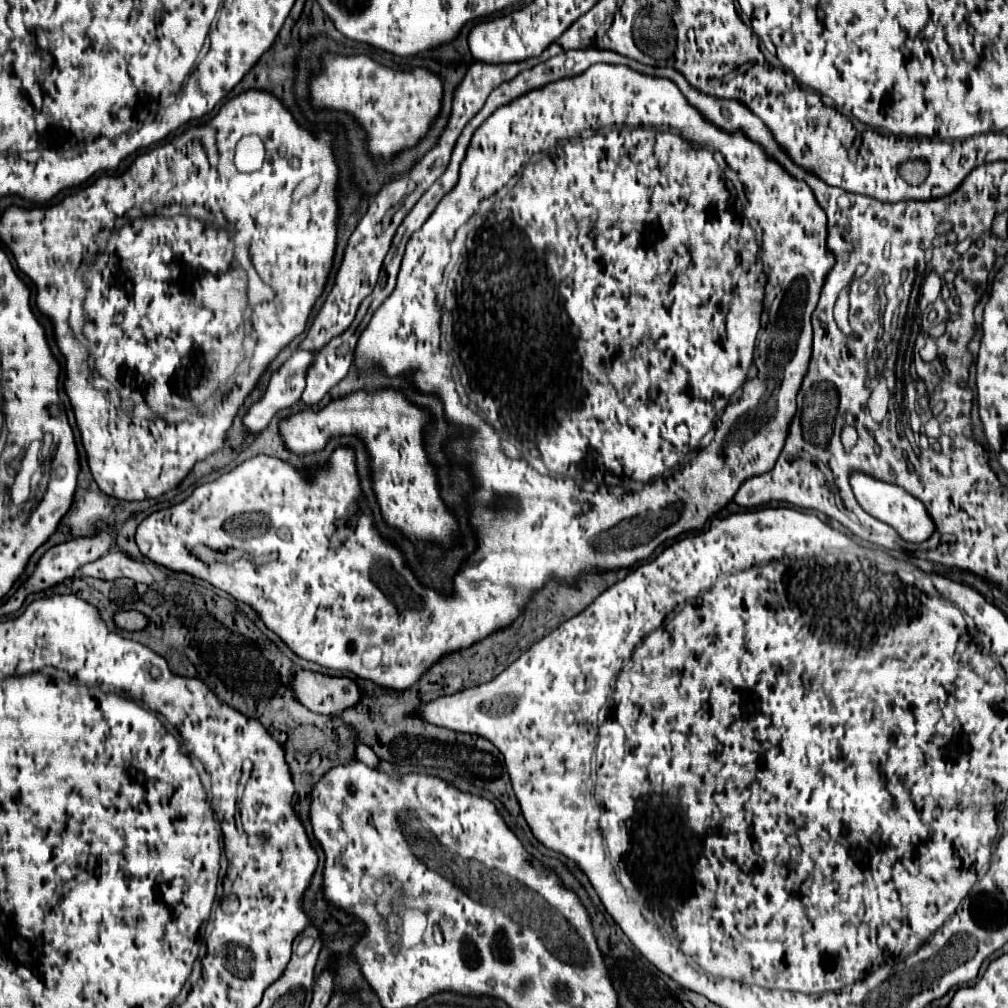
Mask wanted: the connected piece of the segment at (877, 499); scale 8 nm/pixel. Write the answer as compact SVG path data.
M861 471L851 473L849 483L853 487L853 493L855 493L859 505L869 515L873 515L875 519L891 525L901 535L903 541L907 541L907 543L923 543L935 533L935 525L933 525L933 519L931 519L927 507L923 503L919 503L919 499L915 499L911 493L903 491L903 487L885 483L881 479L875 479L873 475L863 475Z

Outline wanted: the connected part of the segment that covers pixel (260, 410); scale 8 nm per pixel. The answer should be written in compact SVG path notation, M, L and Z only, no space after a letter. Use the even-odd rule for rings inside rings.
M309 351L293 353L273 375L267 385L267 391L259 401L255 401L243 417L245 435L259 435L277 411L291 407L299 401L305 389L305 373L311 365Z

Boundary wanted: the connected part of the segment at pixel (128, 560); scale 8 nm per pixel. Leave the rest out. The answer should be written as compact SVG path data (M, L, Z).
M111 549L101 559L83 565L81 575L105 579L105 581L115 581L115 579L121 579L121 577L129 577L129 579L139 581L139 583L147 583L147 585L153 583L153 575L147 571L145 563L125 555L119 549Z

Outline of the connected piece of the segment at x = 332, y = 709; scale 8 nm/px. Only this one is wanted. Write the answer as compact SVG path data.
M303 669L293 675L291 691L303 707L319 715L335 715L359 701L355 681Z

